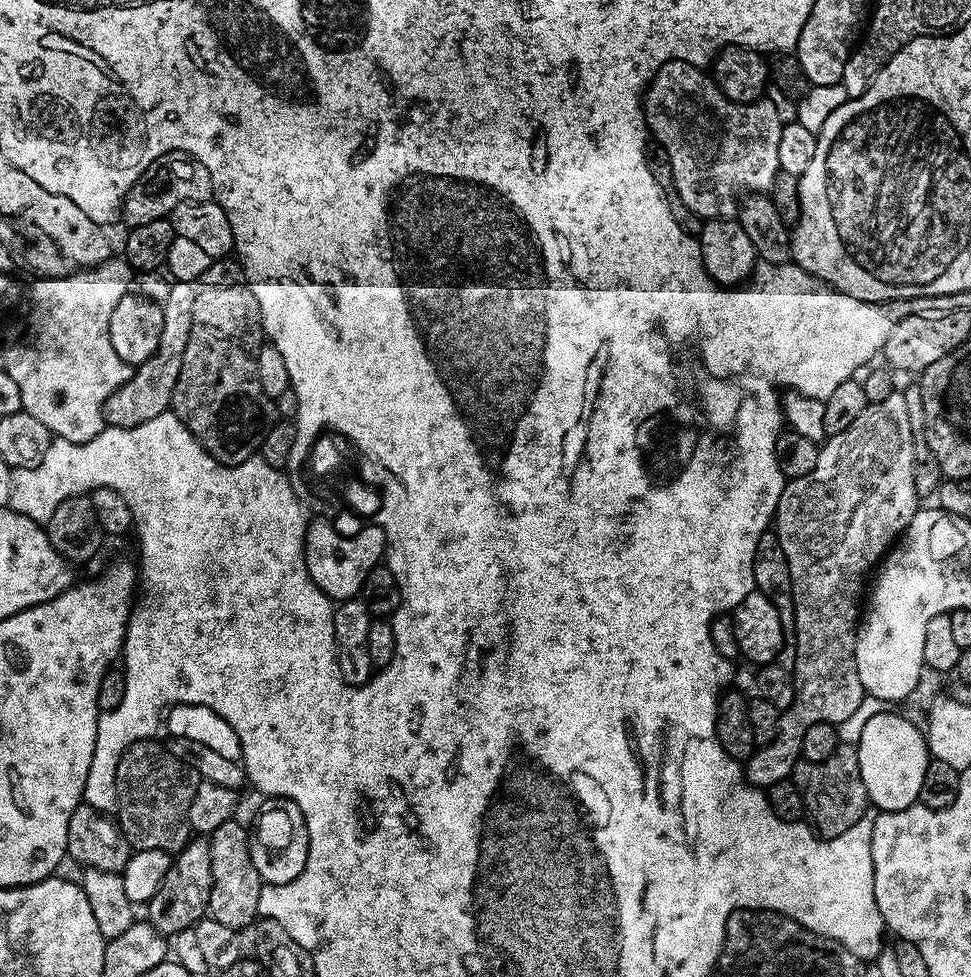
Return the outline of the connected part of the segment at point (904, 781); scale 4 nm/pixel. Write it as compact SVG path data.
M876 712L860 728L860 740L855 741L858 754L858 770L862 770L862 783L866 785L866 794L873 809L880 812L906 810L920 799L922 777L926 775L926 766L930 759L925 733L912 720L899 716L896 712Z

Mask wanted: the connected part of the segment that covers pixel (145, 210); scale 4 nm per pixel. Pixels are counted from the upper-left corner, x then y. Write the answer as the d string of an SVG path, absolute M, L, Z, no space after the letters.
M167 152L141 174L134 186L130 186L124 199L122 220L128 226L162 220L171 217L179 204L206 202L213 199L213 196L210 170L206 170L202 162L198 162L193 156L187 156L185 152Z

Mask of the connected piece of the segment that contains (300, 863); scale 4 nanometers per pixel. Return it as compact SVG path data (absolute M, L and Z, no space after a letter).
M268 798L263 801L256 825L251 825L250 839L254 870L258 870L261 881L269 884L289 884L302 874L308 857L308 831L302 818L302 810L292 800Z

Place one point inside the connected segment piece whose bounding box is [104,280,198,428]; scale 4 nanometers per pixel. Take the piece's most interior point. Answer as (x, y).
(149, 391)

